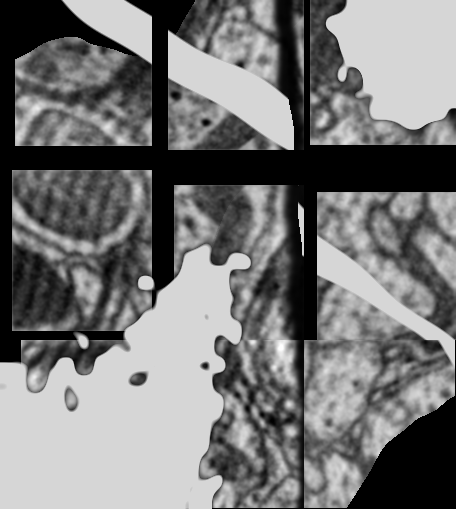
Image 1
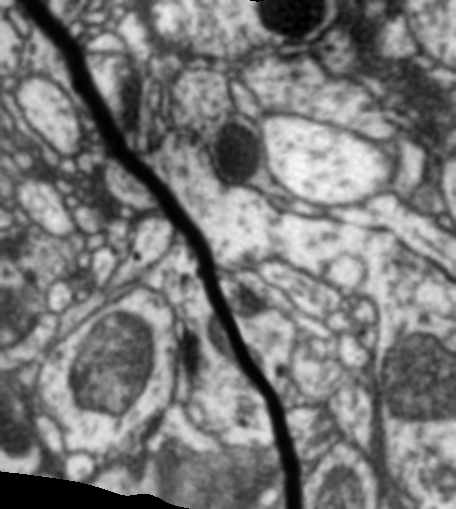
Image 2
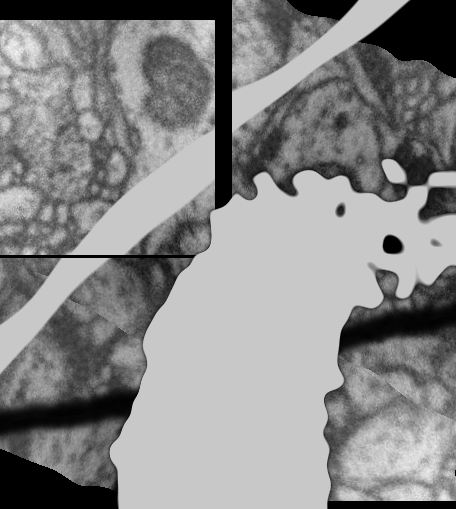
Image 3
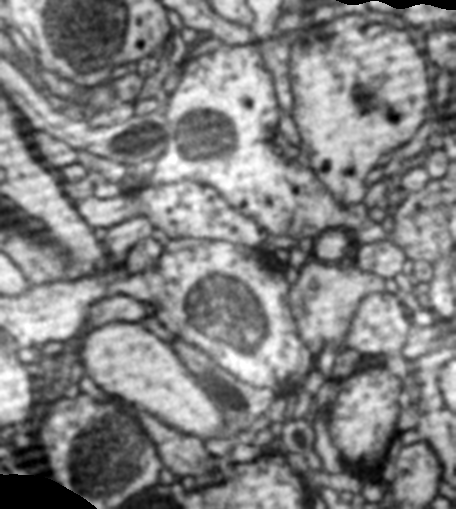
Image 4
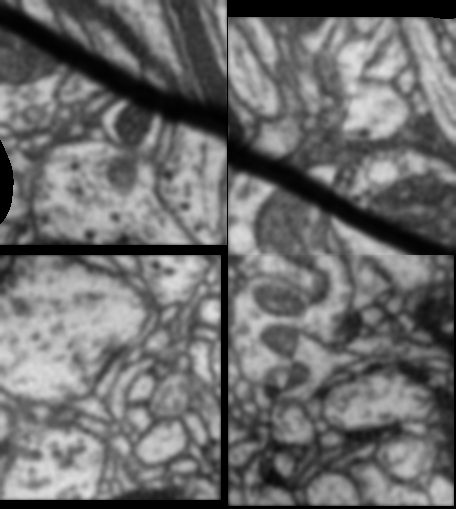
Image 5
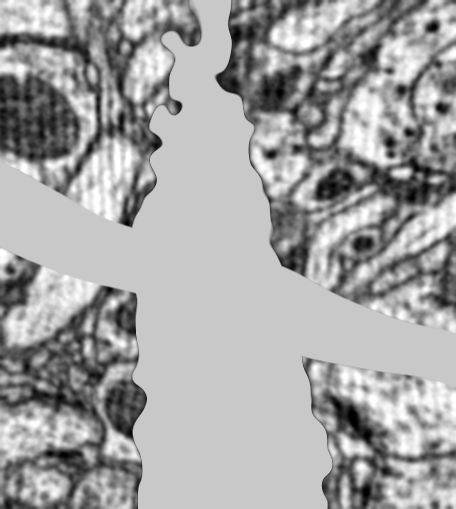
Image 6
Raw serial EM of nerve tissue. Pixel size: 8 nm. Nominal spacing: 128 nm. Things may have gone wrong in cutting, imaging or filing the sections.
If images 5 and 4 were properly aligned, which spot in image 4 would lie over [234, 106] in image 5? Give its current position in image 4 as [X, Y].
[34, 259]

